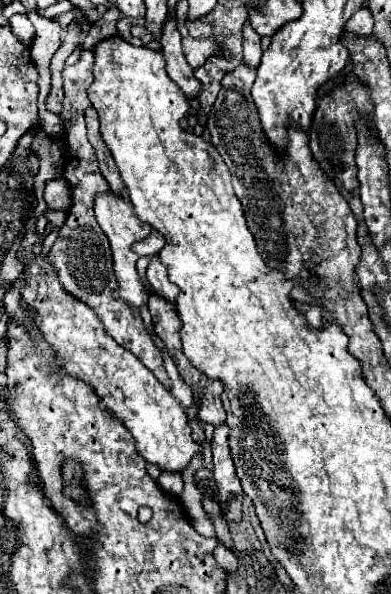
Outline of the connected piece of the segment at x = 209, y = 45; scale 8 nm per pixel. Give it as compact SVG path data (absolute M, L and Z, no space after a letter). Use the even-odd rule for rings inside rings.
M191 36L183 38L183 52L189 58L189 64L193 68L199 68L209 56L221 54L219 46L213 42L213 38L204 38L202 40L194 39Z

